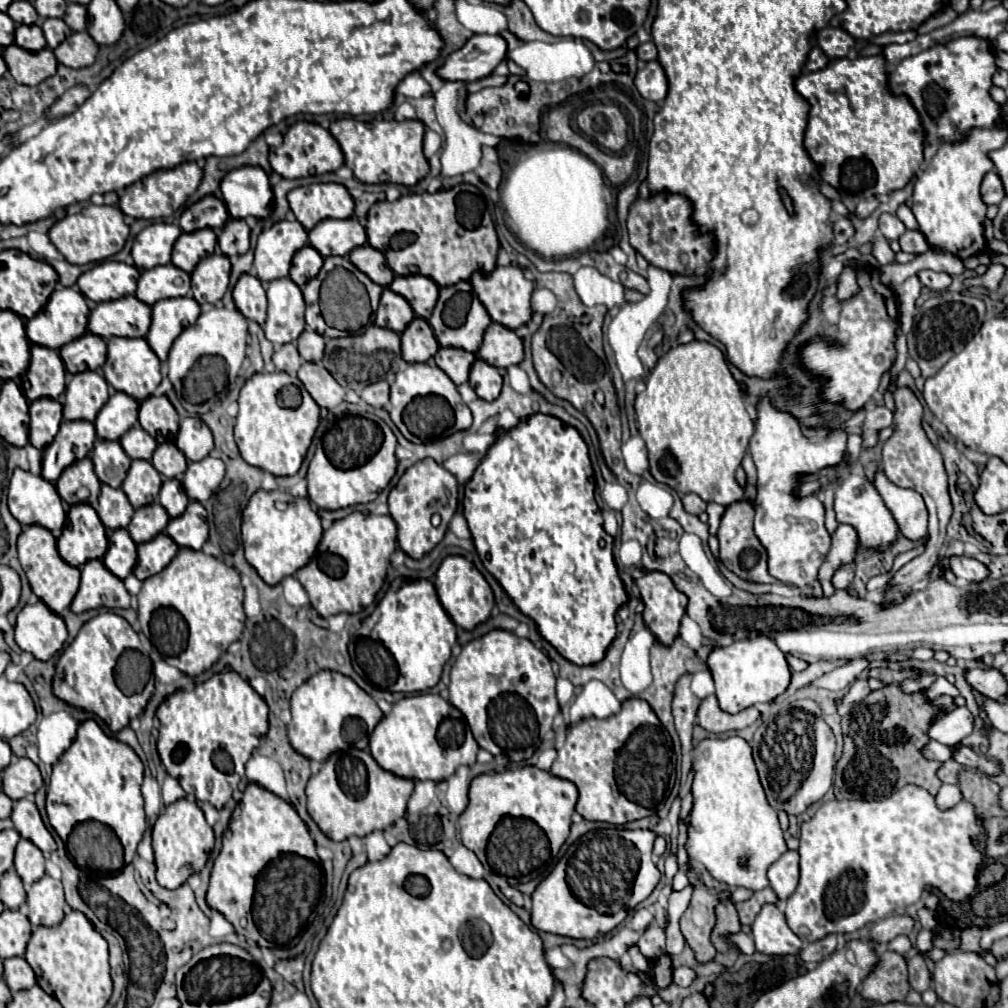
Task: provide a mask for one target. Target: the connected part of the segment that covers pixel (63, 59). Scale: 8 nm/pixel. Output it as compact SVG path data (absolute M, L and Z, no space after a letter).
M73 33L53 53L61 65L81 69L81 67L89 67L95 63L97 51L99 47L91 39L89 33Z

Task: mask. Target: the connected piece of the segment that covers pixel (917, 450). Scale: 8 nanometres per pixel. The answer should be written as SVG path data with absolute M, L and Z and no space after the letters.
M897 387L895 391L895 433L889 441L883 445L883 471L891 483L897 487L909 487L915 489L917 493L923 495L927 511L929 511L929 541L925 547L925 553L903 565L895 575L893 575L893 587L891 587L891 599L885 603L899 603L903 595L909 591L909 587L917 581L921 581L937 563L941 545L945 541L945 527L951 519L951 499L947 491L947 473L943 467L943 457L941 453L929 443L927 435L921 429L921 417L923 417L923 405L919 399L913 395L911 389L901 389Z

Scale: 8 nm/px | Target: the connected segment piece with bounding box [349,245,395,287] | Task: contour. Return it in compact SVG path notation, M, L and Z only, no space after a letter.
M363 245L361 249L353 249L353 253L349 253L349 261L381 287L387 287L389 281L393 281L393 277L395 277L393 271L385 265L383 253L373 249L371 245Z

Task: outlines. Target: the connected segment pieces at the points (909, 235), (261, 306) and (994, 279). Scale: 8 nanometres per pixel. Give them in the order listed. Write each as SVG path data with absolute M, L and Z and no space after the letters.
M907 229L899 237L899 245L901 245L901 251L913 253L913 255L923 255L929 251L929 245L925 245L925 237L921 237L921 233L915 229Z
M241 275L241 279L237 281L237 285L233 289L233 299L245 319L255 321L259 325L265 323L267 297L265 297L265 287L261 281L257 281L257 277Z
M992 264L983 275L965 279L964 284L967 287L984 286L990 291L995 291L998 288L1005 271L1006 267L1004 265Z

